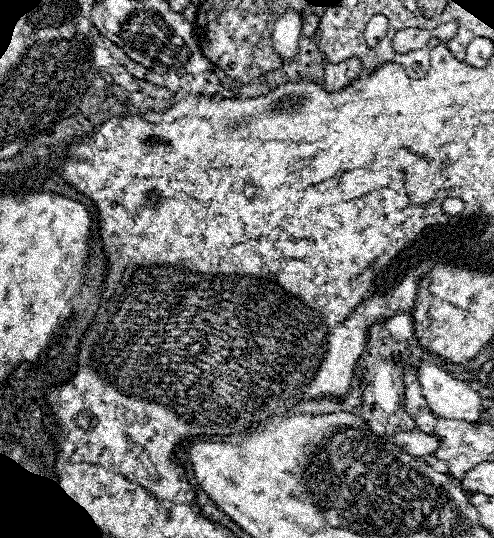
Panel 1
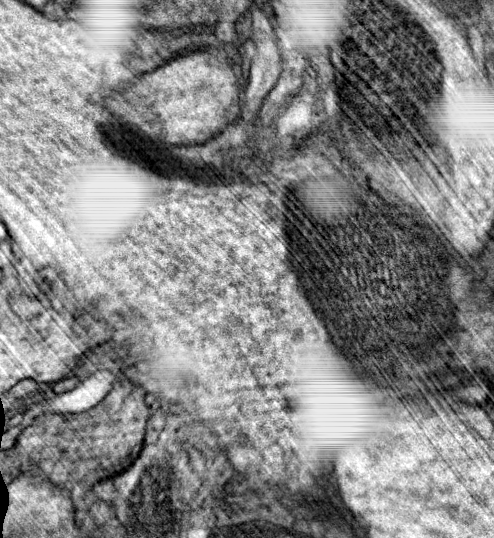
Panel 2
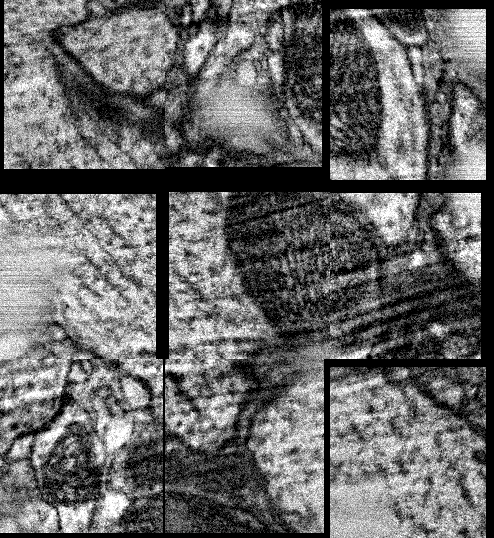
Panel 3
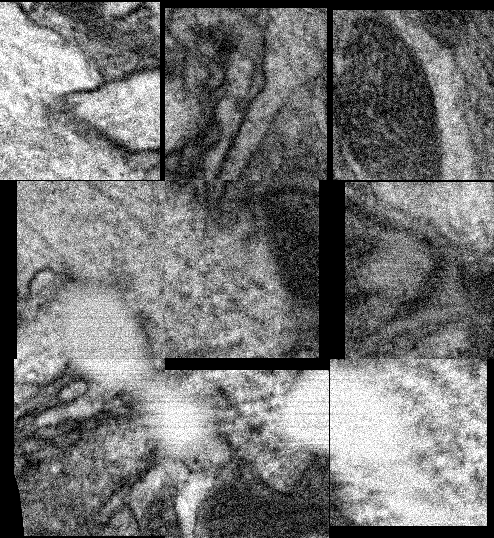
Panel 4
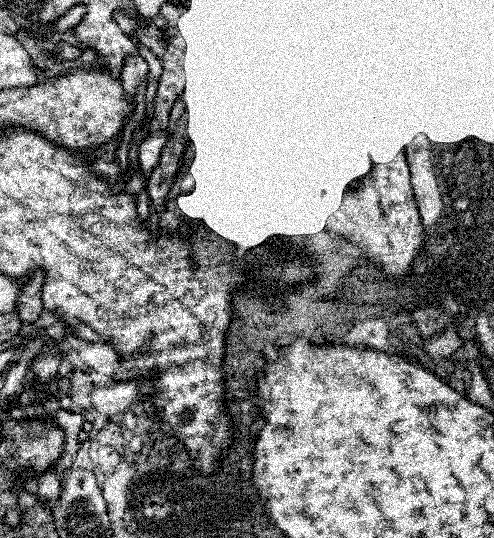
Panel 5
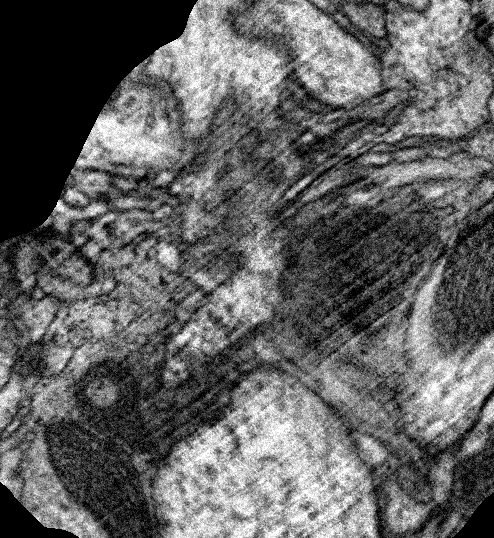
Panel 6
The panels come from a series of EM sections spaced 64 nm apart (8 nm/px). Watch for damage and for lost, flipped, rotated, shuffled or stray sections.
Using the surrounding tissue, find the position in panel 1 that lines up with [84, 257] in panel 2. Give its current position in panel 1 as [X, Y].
[405, 115]

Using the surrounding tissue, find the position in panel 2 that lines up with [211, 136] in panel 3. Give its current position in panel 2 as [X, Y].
[275, 176]

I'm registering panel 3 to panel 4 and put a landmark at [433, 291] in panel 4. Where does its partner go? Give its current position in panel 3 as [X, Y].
[353, 293]

